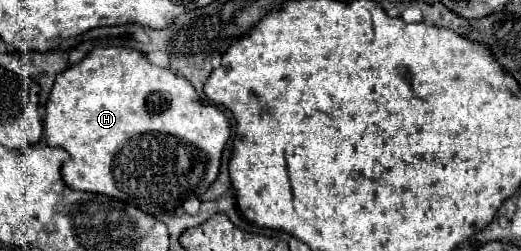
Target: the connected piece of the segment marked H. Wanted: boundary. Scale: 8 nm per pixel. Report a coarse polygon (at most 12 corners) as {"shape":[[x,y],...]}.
{"shape":[[123,46],[47,102],[73,190],[147,214],[217,180],[229,118]]}

